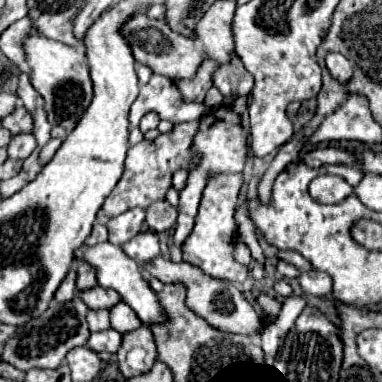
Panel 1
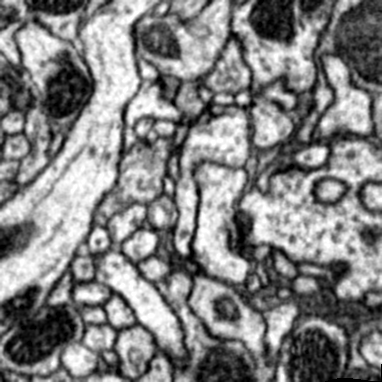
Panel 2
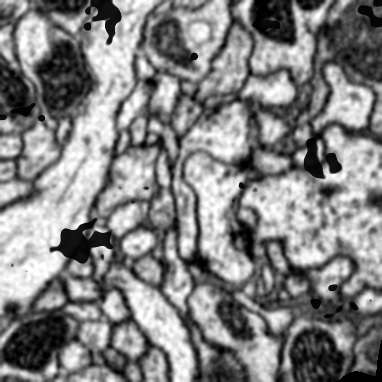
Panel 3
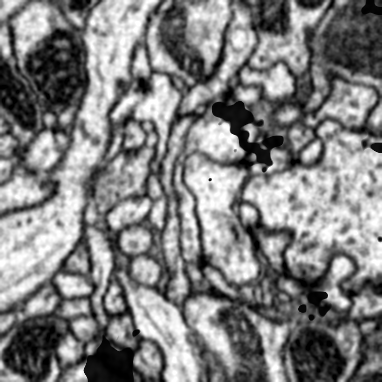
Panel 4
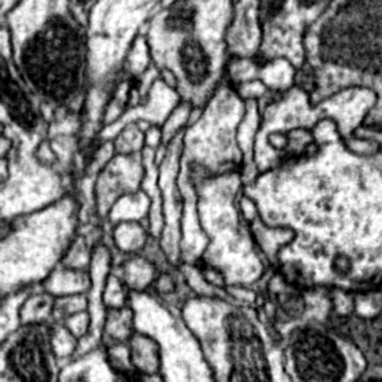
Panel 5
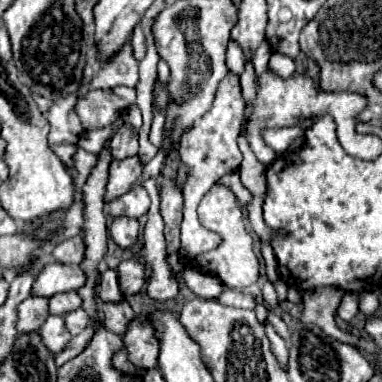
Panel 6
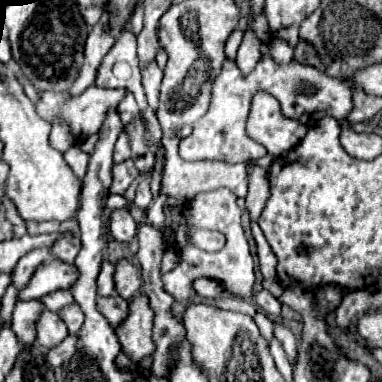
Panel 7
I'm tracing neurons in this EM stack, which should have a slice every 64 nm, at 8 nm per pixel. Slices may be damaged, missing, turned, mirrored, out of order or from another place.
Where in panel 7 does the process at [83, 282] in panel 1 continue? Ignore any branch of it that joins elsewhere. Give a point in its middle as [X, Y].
[66, 250]

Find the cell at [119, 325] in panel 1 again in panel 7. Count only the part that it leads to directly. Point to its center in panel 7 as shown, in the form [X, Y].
[105, 282]

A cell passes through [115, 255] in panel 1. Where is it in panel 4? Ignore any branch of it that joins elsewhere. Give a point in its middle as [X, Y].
[185, 373]

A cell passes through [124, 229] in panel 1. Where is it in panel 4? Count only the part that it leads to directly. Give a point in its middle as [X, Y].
[128, 213]

